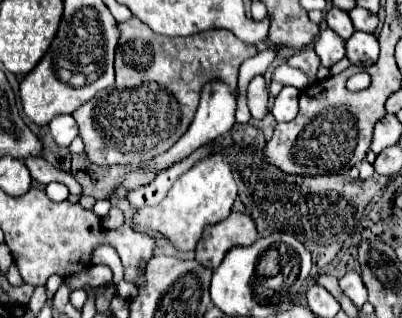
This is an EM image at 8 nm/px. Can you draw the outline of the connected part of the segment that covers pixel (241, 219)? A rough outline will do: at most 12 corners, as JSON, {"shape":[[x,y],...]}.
{"shape":[[232,212],[204,230],[196,260],[214,270],[234,244],[258,238],[248,214]]}

